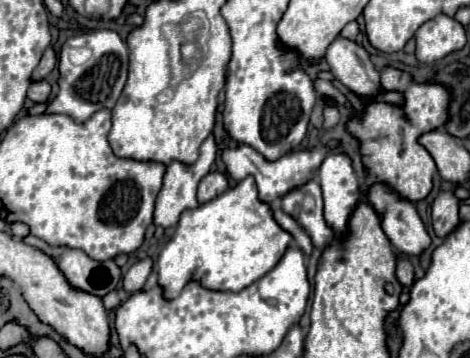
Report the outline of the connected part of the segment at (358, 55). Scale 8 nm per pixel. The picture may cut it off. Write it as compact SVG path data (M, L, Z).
M337 36L325 52L325 62L329 64L329 72L341 80L353 94L361 96L361 100L385 100L391 104L401 104L403 96L399 92L381 92L379 72L369 60L369 54L363 46L353 40Z

